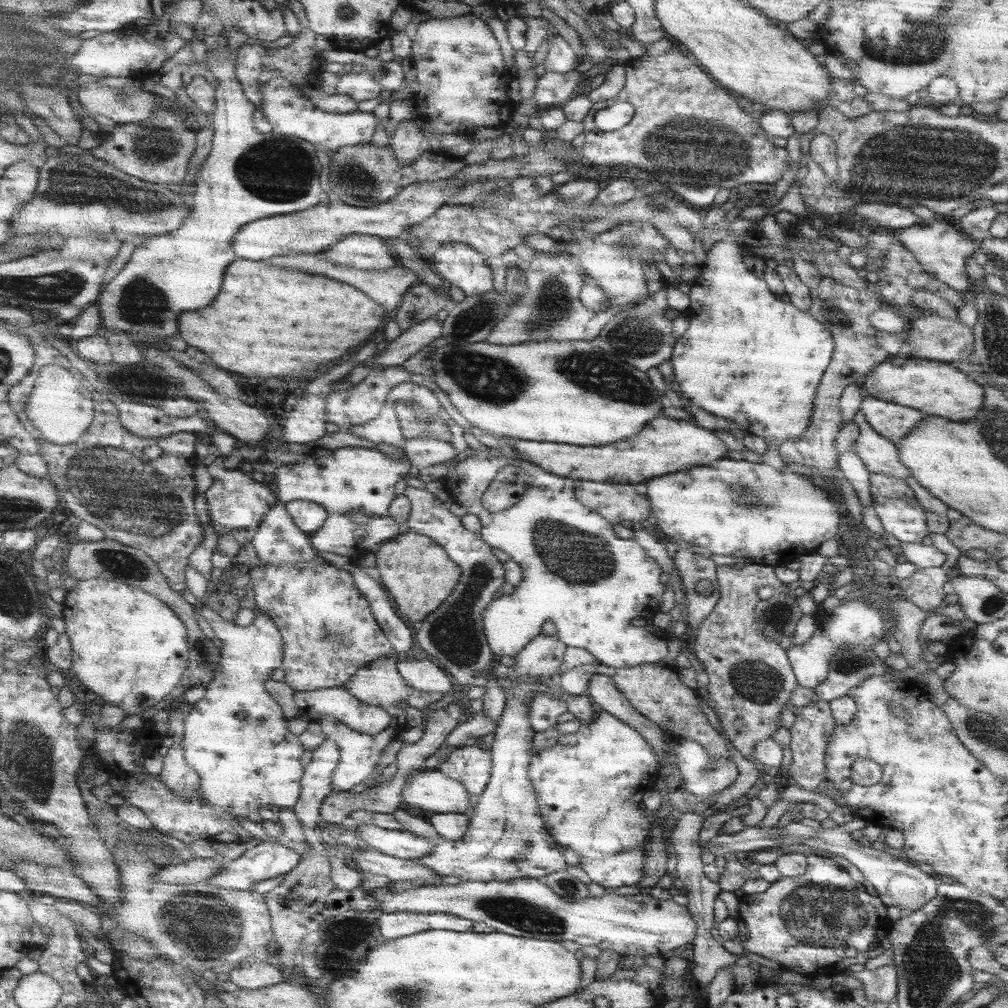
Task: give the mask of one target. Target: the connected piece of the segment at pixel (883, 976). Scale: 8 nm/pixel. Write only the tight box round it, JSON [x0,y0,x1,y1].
[851,962,897,1004]

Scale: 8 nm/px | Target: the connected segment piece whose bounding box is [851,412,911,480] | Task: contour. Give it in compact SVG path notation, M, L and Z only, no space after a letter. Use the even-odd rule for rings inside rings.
M857 412L853 424L857 424L859 434L857 434L857 440L853 442L851 450L865 464L865 468L871 472L871 476L881 474L881 476L891 476L897 480L911 476L909 470L897 458L897 446L891 444L881 434L877 434L867 424L863 412Z

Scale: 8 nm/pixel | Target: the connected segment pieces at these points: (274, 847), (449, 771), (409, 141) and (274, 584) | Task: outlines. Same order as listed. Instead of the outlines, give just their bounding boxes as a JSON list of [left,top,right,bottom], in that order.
[[209,840,303,892],[439,744,493,798],[389,122,431,166],[251,564,399,692]]

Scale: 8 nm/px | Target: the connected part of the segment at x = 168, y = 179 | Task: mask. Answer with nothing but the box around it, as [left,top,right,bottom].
[95,110,199,186]

